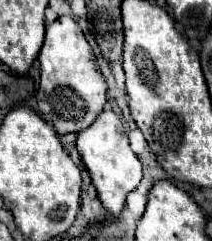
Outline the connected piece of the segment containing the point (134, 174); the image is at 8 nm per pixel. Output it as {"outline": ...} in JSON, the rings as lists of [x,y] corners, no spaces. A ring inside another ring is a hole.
{"outline":[[[105,109],[93,121],[91,127],[83,129],[77,135],[77,151],[81,153],[81,159],[91,175],[91,183],[97,189],[101,205],[105,207],[107,213],[111,213],[113,217],[119,217],[119,213],[125,207],[125,197],[141,181],[141,161],[137,159],[137,155],[129,147],[123,121],[111,109]]]}

